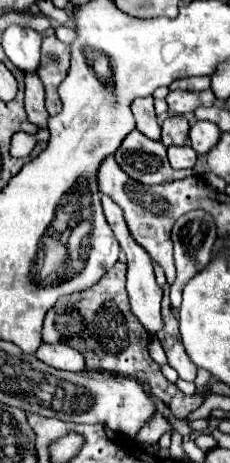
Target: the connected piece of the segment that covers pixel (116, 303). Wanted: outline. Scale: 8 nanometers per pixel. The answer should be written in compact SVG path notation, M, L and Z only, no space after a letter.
M116 262L96 286L80 292L80 294L70 294L64 296L56 302L56 306L48 312L48 320L44 322L42 338L44 342L64 342L86 358L86 368L88 370L106 370L106 372L116 372L128 378L138 380L140 384L148 386L156 398L160 398L164 404L170 406L172 414L176 418L188 416L192 410L196 410L204 396L198 394L194 396L184 396L176 384L166 382L166 378L160 372L160 366L150 358L148 354L148 344L150 344L150 334L144 330L140 320L132 314L128 294L124 288L126 280L126 264Z

